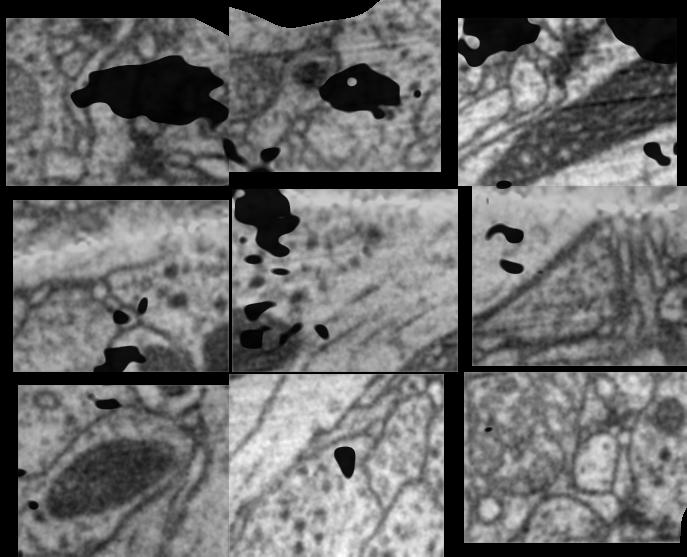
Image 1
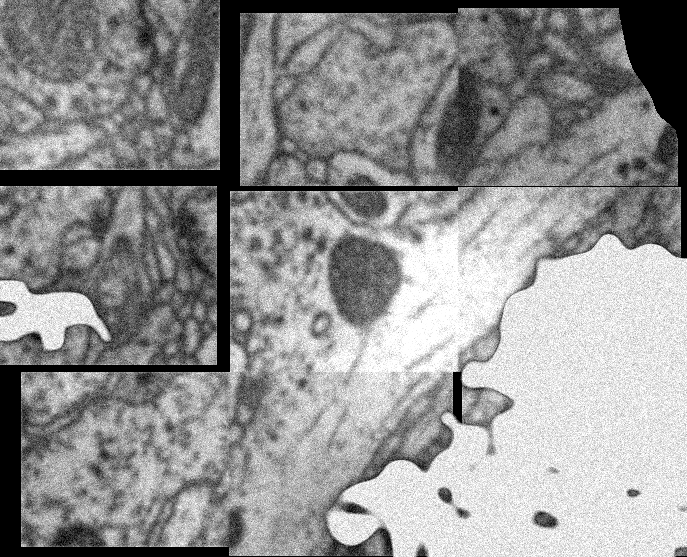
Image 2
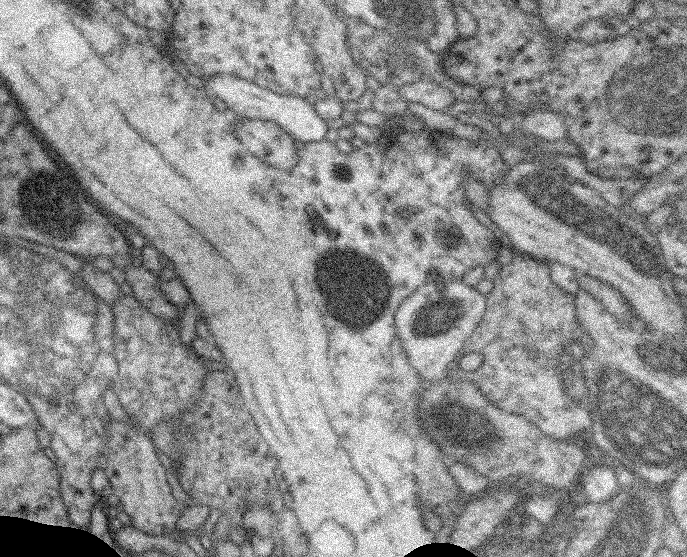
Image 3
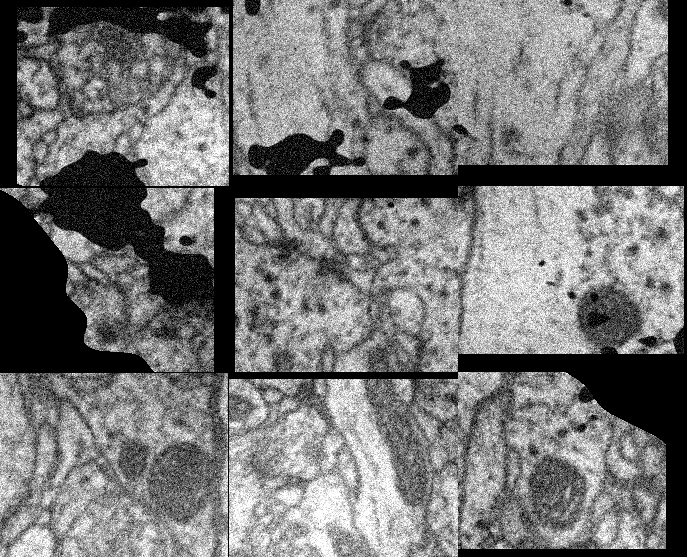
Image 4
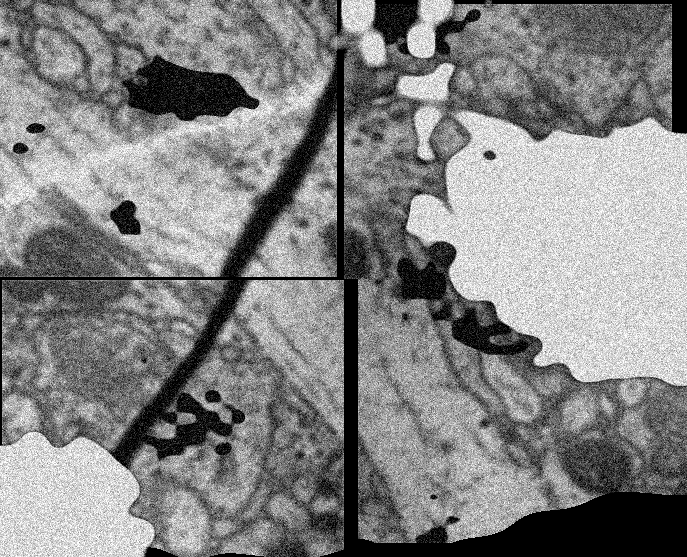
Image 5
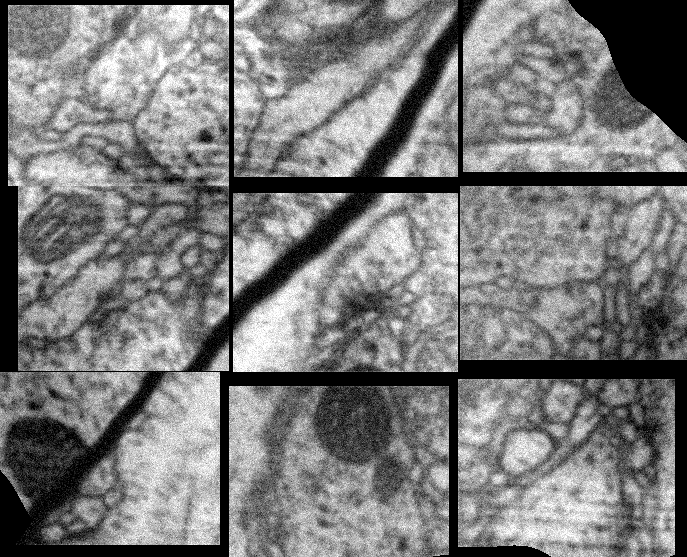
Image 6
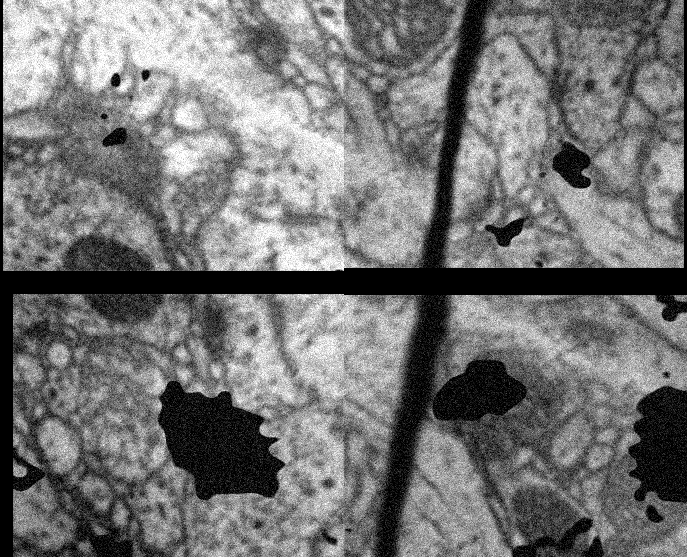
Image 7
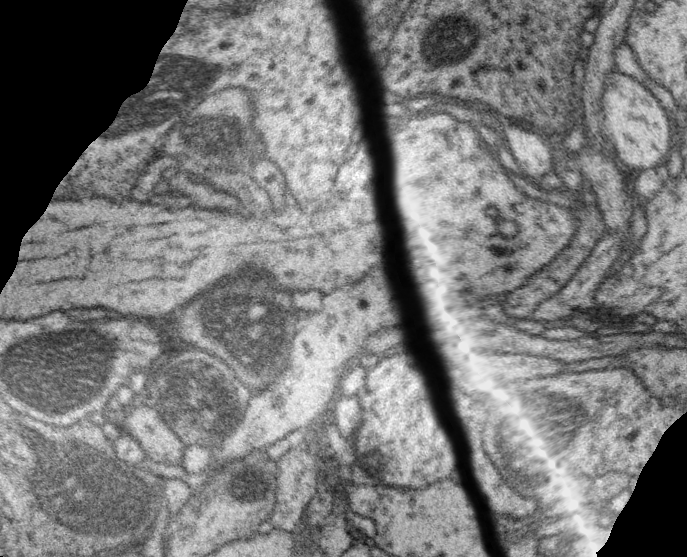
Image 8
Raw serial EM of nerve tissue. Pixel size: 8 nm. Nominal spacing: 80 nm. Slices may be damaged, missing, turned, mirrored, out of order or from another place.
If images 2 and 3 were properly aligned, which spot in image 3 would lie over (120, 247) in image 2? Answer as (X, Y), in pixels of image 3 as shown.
(429, 69)

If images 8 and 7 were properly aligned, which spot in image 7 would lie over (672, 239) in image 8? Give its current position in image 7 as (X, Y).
(149, 16)

